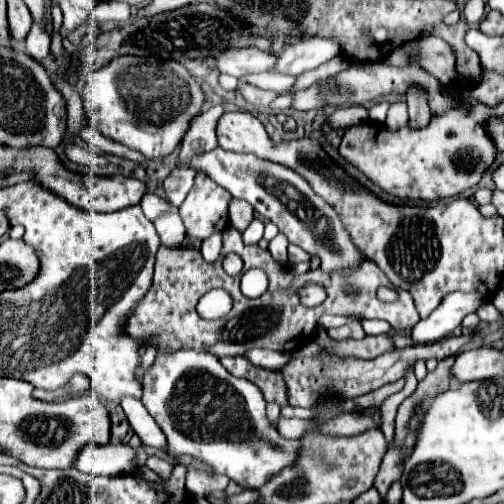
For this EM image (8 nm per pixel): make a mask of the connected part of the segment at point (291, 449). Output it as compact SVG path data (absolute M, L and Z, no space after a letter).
M191 348L159 352L155 362L145 370L141 402L163 430L169 444L169 454L189 454L197 460L203 460L215 470L215 474L223 474L243 488L265 486L271 476L279 474L287 466L293 466L299 458L301 440L283 438L267 420L265 398L261 390L247 378L229 374L213 354L197 352Z

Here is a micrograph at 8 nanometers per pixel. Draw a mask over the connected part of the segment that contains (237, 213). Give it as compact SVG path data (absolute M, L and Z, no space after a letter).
M231 200L229 204L229 220L231 220L231 226L239 232L243 232L249 222L253 220L253 208L245 202L245 200Z

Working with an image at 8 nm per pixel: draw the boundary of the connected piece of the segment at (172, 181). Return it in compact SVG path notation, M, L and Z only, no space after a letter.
M177 166L177 168L171 170L171 174L163 182L163 188L165 188L165 194L167 194L167 202L171 206L181 206L181 202L185 200L187 192L193 186L193 178L195 178L195 170L191 170L191 168Z

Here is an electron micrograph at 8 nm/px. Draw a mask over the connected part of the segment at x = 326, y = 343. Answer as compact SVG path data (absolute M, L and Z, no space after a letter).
M323 328L317 330L315 342L319 342L329 354L337 356L355 356L355 358L377 358L385 352L393 352L395 344L387 334L381 336L365 336L363 340L343 340L343 342L331 342L327 332Z

